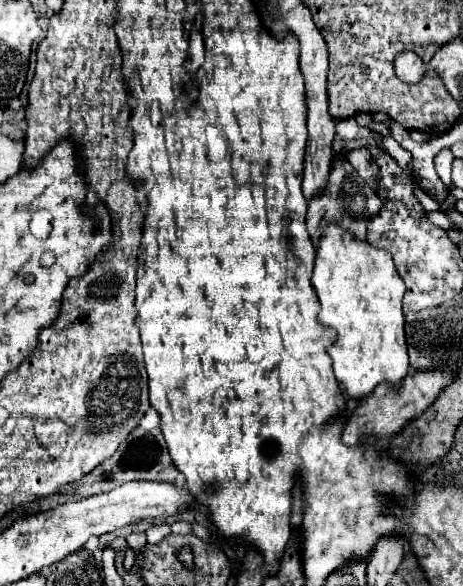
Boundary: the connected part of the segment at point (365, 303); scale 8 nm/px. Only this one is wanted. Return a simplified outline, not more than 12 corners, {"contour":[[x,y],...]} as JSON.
{"contour":[[330,225],[312,287],[346,395],[410,369],[392,257]]}

